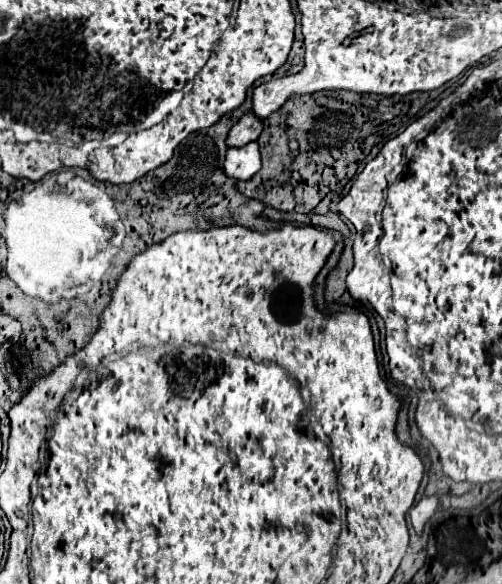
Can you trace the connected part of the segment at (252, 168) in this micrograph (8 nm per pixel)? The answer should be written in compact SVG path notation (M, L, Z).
M248 143L240 149L228 149L222 171L232 179L250 179L262 167L258 143Z

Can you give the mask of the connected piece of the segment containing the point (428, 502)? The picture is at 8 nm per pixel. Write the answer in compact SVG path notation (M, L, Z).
M422 497L420 503L416 507L412 507L410 521L412 521L412 527L416 533L422 533L426 521L434 515L436 507L438 507L438 497Z

